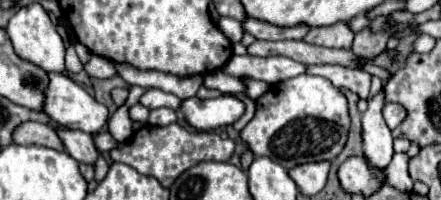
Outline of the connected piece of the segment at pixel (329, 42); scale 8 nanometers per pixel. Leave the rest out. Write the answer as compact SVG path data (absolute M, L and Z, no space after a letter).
M336 23L330 27L314 27L304 41L306 43L314 43L314 45L322 45L322 47L338 47L338 49L350 49L352 45L352 31L348 31L348 27L344 27L344 23Z

